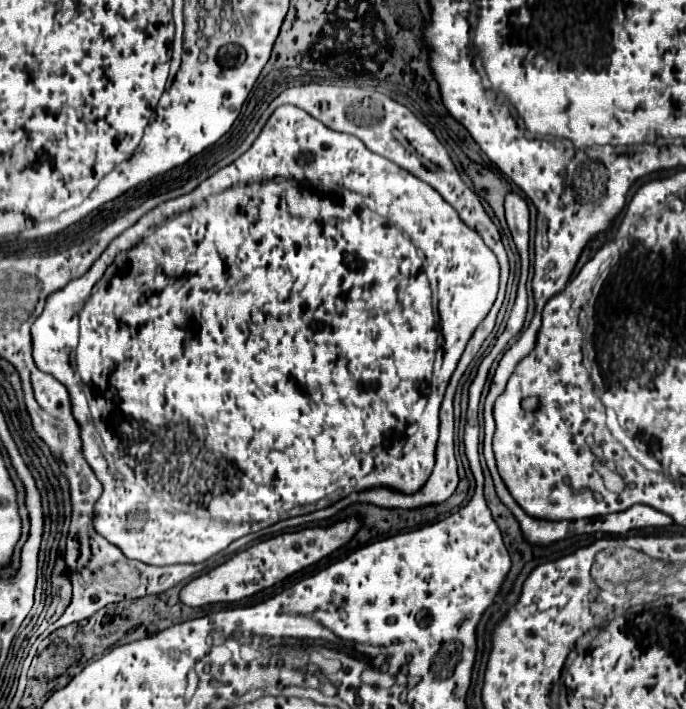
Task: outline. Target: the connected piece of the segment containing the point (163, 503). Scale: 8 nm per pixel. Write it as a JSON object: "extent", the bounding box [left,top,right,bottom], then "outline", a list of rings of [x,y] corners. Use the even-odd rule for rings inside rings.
{"extent":[32,84,500,566],"outline":[[[306,84],[306,86],[300,86],[300,88],[288,88],[288,90],[284,90],[284,92],[282,92],[282,94],[280,94],[280,96],[278,96],[278,98],[276,98],[276,100],[274,100],[274,102],[271,102],[271,103],[270,103],[270,105],[269,105],[269,106],[268,106],[268,108],[267,108],[267,109],[266,109],[266,110],[265,110],[265,111],[264,111],[264,112],[263,112],[263,114],[262,114],[262,115],[261,115],[261,117],[260,117],[260,118],[259,118],[259,120],[258,120],[258,122],[257,122],[257,124],[256,124],[256,125],[255,125],[255,127],[254,127],[254,129],[253,129],[253,130],[252,130],[252,132],[251,132],[251,133],[250,133],[250,134],[249,134],[249,135],[248,135],[248,136],[247,136],[247,138],[246,138],[246,139],[245,139],[245,140],[248,140],[248,142],[250,142],[250,146],[248,146],[248,149],[249,149],[249,148],[250,148],[250,150],[246,150],[246,152],[242,152],[242,154],[240,154],[240,158],[238,158],[238,160],[234,160],[234,162],[232,162],[232,164],[228,164],[228,166],[224,166],[224,168],[220,168],[220,170],[218,170],[218,172],[216,172],[216,174],[212,174],[212,176],[210,176],[210,178],[206,178],[206,180],[204,180],[204,182],[202,182],[202,184],[200,184],[200,186],[198,186],[198,188],[196,188],[196,190],[192,190],[192,192],[190,192],[190,194],[184,194],[184,196],[180,196],[180,198],[174,198],[174,200],[168,200],[168,202],[162,202],[162,204],[158,204],[158,206],[156,206],[156,208],[154,208],[154,210],[150,210],[150,212],[148,212],[148,214],[144,214],[144,216],[142,216],[142,218],[140,218],[140,220],[138,220],[138,222],[136,222],[136,224],[134,224],[134,226],[132,226],[132,228],[128,228],[128,230],[126,230],[126,232],[124,232],[124,234],[120,234],[120,236],[118,236],[118,238],[116,238],[116,240],[114,240],[114,242],[112,242],[112,244],[110,244],[110,246],[108,246],[108,248],[106,248],[106,250],[104,250],[104,254],[102,254],[102,256],[100,256],[100,258],[98,258],[98,260],[96,260],[96,262],[94,262],[94,264],[92,264],[92,268],[90,268],[90,270],[88,270],[88,272],[86,272],[86,274],[84,274],[84,276],[80,276],[80,278],[76,278],[76,280],[70,280],[70,282],[68,282],[68,284],[66,284],[66,286],[64,286],[64,288],[62,288],[62,290],[58,290],[58,292],[56,292],[56,294],[52,294],[52,296],[50,296],[50,298],[48,298],[48,302],[46,302],[46,308],[44,308],[44,312],[42,312],[42,314],[40,314],[40,316],[38,316],[38,320],[36,320],[36,322],[34,322],[34,326],[32,326],[32,340],[34,340],[34,362],[38,362],[38,368],[42,368],[42,372],[48,372],[48,374],[52,374],[52,376],[54,376],[54,378],[58,378],[58,380],[60,380],[60,382],[62,382],[62,384],[66,384],[66,388],[68,388],[68,392],[70,392],[70,400],[72,400],[72,412],[74,412],[74,418],[76,418],[76,420],[78,420],[78,424],[80,424],[80,430],[82,430],[82,448],[84,448],[84,458],[86,458],[86,460],[88,460],[88,464],[90,464],[90,466],[92,466],[92,470],[94,470],[94,474],[96,474],[96,476],[98,476],[98,480],[100,480],[100,482],[102,482],[102,486],[104,486],[104,492],[102,492],[102,496],[100,496],[100,500],[98,500],[98,504],[96,504],[96,518],[94,518],[94,528],[96,528],[96,530],[98,530],[98,532],[100,532],[100,534],[102,534],[102,536],[104,536],[104,538],[106,538],[106,540],[108,540],[108,542],[112,542],[112,544],[116,544],[116,546],[118,546],[118,548],[122,548],[122,552],[124,552],[124,554],[126,554],[126,556],[128,556],[128,558],[132,558],[132,560],[144,560],[144,562],[146,562],[146,564],[156,564],[156,566],[166,566],[166,564],[176,564],[176,562],[186,562],[186,564],[196,564],[196,562],[204,562],[204,560],[208,560],[208,558],[210,558],[210,556],[214,556],[214,554],[218,554],[218,552],[220,552],[220,550],[224,550],[224,548],[226,548],[226,546],[228,546],[228,544],[230,544],[230,542],[234,542],[234,540],[236,540],[236,538],[240,538],[240,536],[244,536],[244,534],[250,534],[250,532],[258,532],[258,530],[262,530],[262,528],[268,528],[268,526],[272,526],[272,524],[276,524],[276,522],[278,522],[278,520],[282,520],[282,519],[286,519],[286,518],[287,518],[287,517],[295,517],[295,516],[299,516],[299,515],[304,515],[304,514],[308,514],[308,513],[312,513],[312,512],[314,512],[314,510],[318,510],[318,508],[322,508],[322,506],[328,506],[328,504],[332,504],[332,502],[334,502],[334,500],[338,500],[338,498],[340,498],[340,496],[346,496],[346,494],[350,494],[350,492],[360,492],[360,490],[362,490],[362,488],[370,488],[370,486],[376,486],[376,484],[386,484],[386,486],[390,486],[390,488],[396,488],[396,490],[402,490],[402,492],[406,492],[406,494],[412,494],[412,492],[416,492],[416,490],[418,490],[418,488],[420,488],[420,486],[422,486],[422,484],[424,484],[424,482],[426,482],[426,480],[428,480],[428,476],[430,476],[430,472],[432,472],[432,468],[434,468],[434,448],[436,448],[436,438],[438,438],[438,410],[440,410],[440,406],[441,406],[441,402],[442,402],[442,400],[443,400],[443,397],[444,397],[444,394],[445,394],[445,391],[446,391],[446,384],[448,384],[448,382],[449,382],[449,380],[450,380],[450,378],[451,378],[451,377],[452,377],[452,374],[453,374],[453,373],[454,373],[454,371],[455,371],[455,369],[456,369],[456,366],[457,366],[457,363],[458,363],[458,361],[459,361],[459,359],[460,359],[460,356],[462,356],[462,352],[464,352],[464,348],[466,348],[466,344],[468,344],[468,340],[470,340],[470,338],[472,338],[472,334],[474,334],[474,330],[476,330],[476,328],[478,328],[478,324],[480,324],[480,322],[482,322],[482,320],[484,320],[484,318],[486,318],[486,314],[488,314],[488,312],[490,312],[490,308],[492,308],[492,304],[494,304],[494,300],[496,300],[496,294],[498,294],[498,284],[500,284],[500,268],[498,268],[498,260],[496,260],[496,256],[494,256],[494,252],[492,252],[492,250],[490,250],[490,248],[488,248],[488,246],[486,246],[486,244],[484,244],[484,240],[482,240],[482,238],[480,238],[480,236],[478,236],[478,234],[476,234],[476,232],[474,232],[474,230],[470,230],[470,228],[468,228],[468,226],[466,226],[466,224],[464,224],[464,222],[462,222],[462,220],[460,220],[460,216],[458,216],[458,212],[456,212],[456,210],[454,210],[454,208],[452,208],[452,206],[450,206],[450,204],[448,204],[448,202],[446,202],[446,200],[444,200],[444,198],[442,198],[442,196],[440,196],[440,194],[438,194],[438,192],[436,192],[436,190],[434,190],[434,188],[432,188],[432,186],[428,186],[428,184],[426,184],[426,182],[428,182],[428,180],[430,180],[430,176],[426,176],[426,172],[430,172],[430,168],[426,168],[426,164],[422,164],[422,156],[418,156],[418,148],[414,148],[414,144],[418,144],[418,124],[424,124],[424,122],[422,122],[422,120],[418,120],[418,118],[416,118],[416,116],[414,116],[414,114],[412,114],[412,112],[410,112],[410,110],[408,110],[408,108],[406,108],[406,106],[402,106],[402,104],[398,104],[398,108],[402,108],[402,116],[398,116],[398,120],[394,120],[394,116],[390,116],[390,98],[388,98],[388,96],[384,96],[384,94],[380,94],[380,92],[376,92],[376,90],[370,90],[370,88],[364,88],[364,90],[362,90],[362,88],[356,88],[356,90],[340,90],[340,88],[336,88],[336,86],[330,86],[330,84]],[[96,284],[98,284],[98,290],[96,290],[96,292],[94,292],[94,294],[92,294],[92,296],[90,296],[90,292],[92,292],[92,288],[94,288],[94,286],[96,286]],[[70,349],[71,349],[71,350],[72,350],[72,349],[74,349],[74,350],[75,350],[75,351],[76,351],[76,366],[78,366],[78,370],[74,370],[74,366],[72,366],[72,364],[70,364]],[[92,416],[94,416],[94,418],[96,418],[96,420],[98,420],[98,418],[102,418],[102,420],[104,420],[104,424],[106,424],[106,428],[108,428],[108,430],[110,430],[110,432],[112,432],[112,434],[114,434],[114,438],[116,438],[116,440],[118,440],[118,450],[120,450],[120,452],[122,452],[122,454],[124,454],[124,456],[140,456],[140,440],[144,440],[144,438],[146,438],[146,448],[144,448],[144,444],[142,444],[142,456],[140,456],[140,458],[136,458],[136,472],[134,472],[134,468],[130,468],[130,466],[128,466],[128,468],[126,468],[126,470],[124,470],[124,476],[122,476],[122,474],[120,474],[120,470],[118,470],[118,466],[116,466],[116,462],[114,462],[114,456],[112,456],[112,454],[110,454],[110,462],[108,462],[108,454],[106,454],[106,452],[104,452],[104,442],[102,442],[102,438],[100,438],[100,434],[98,434],[98,430],[96,430],[96,426],[94,426],[94,422],[92,422]],[[136,426],[146,426],[146,434],[140,434],[140,436],[138,436],[138,428],[136,428]]]}

